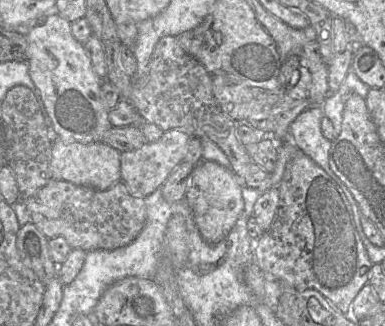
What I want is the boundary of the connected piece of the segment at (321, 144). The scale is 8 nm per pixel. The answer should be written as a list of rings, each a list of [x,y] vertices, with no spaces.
[[[320,107],[309,108],[299,114],[290,126],[290,138],[296,147],[309,156],[338,185],[350,201],[355,201],[348,188],[332,172],[329,165],[332,142],[321,131],[324,112]]]

